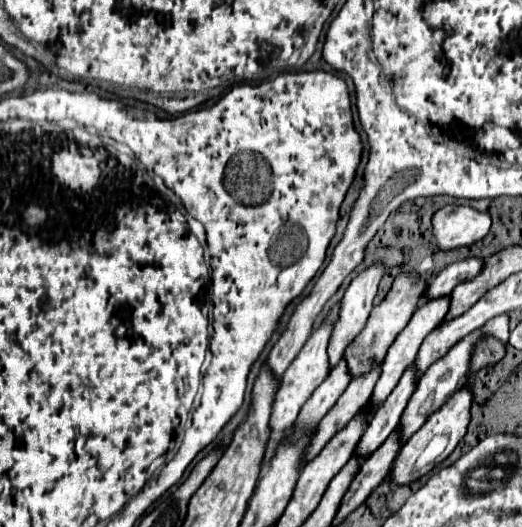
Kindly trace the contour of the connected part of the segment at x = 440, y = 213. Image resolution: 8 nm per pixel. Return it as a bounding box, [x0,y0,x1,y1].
[432,205,490,251]

